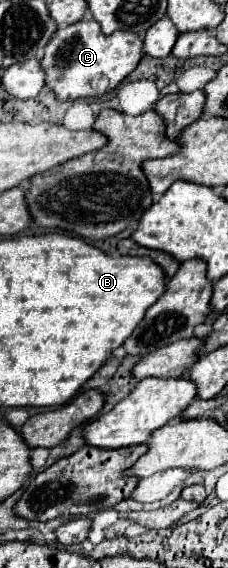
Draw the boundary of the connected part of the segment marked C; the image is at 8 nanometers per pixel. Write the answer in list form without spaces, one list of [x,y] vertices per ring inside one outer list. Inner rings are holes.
[[[84,18],[72,26],[58,28],[56,36],[46,46],[42,68],[46,72],[46,86],[58,96],[58,100],[100,98],[112,92],[140,62],[142,40],[138,34],[122,30],[104,36],[100,24],[92,18]]]

